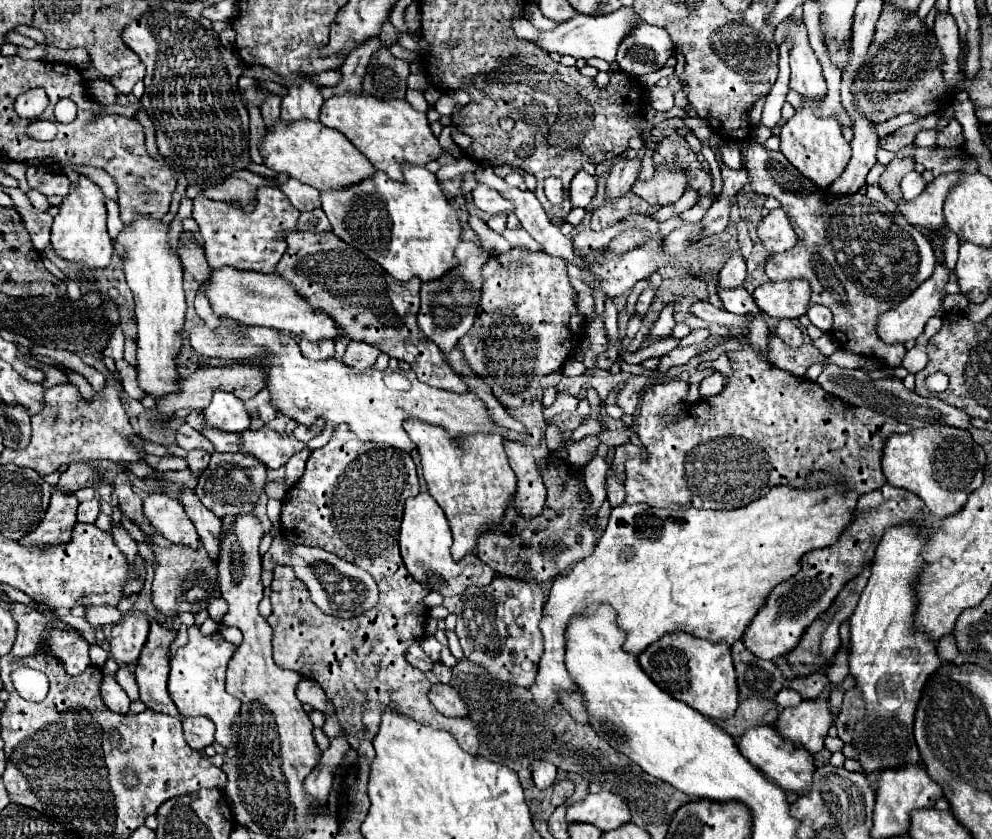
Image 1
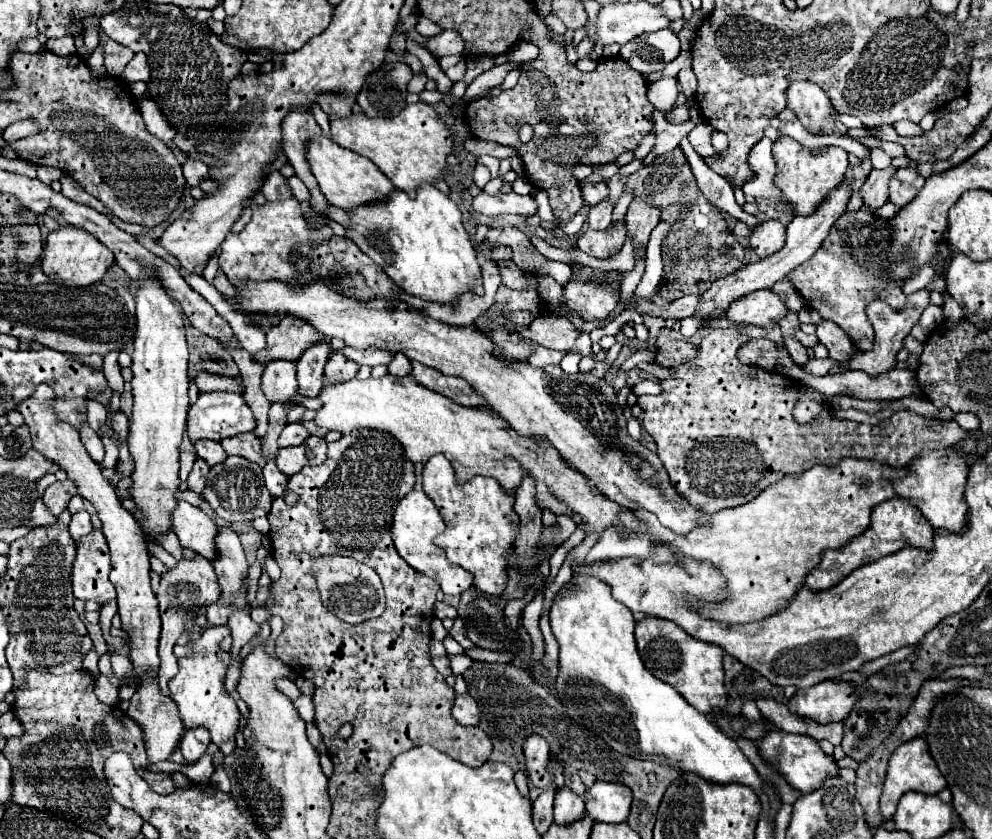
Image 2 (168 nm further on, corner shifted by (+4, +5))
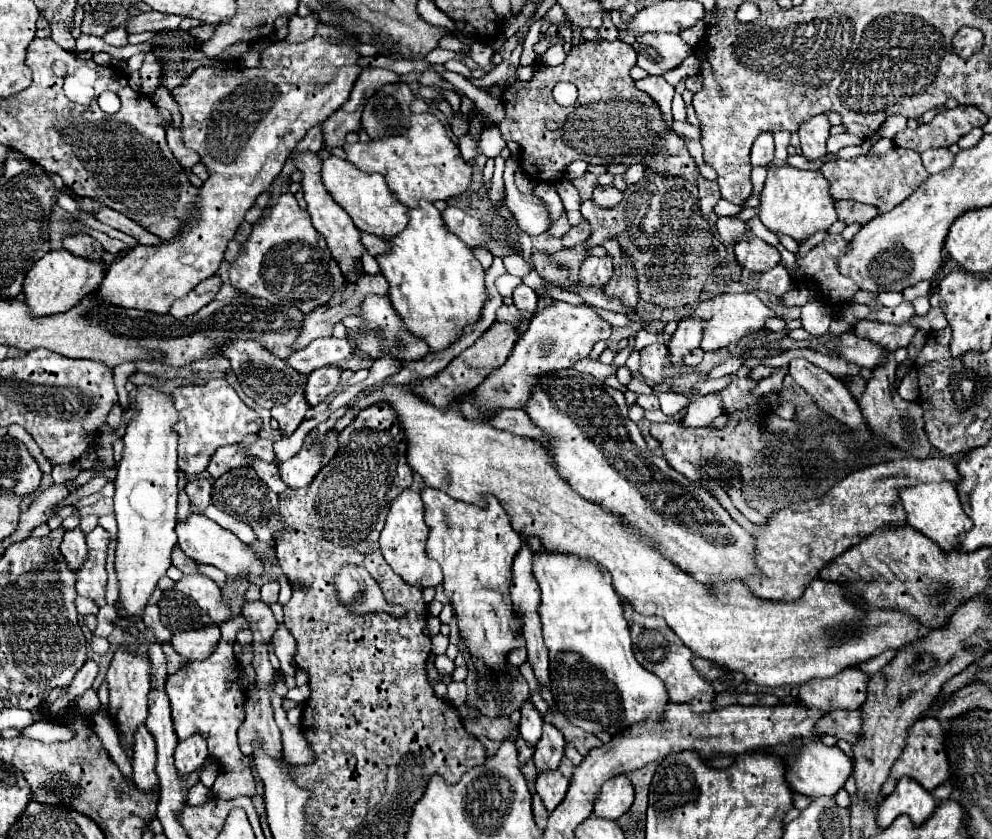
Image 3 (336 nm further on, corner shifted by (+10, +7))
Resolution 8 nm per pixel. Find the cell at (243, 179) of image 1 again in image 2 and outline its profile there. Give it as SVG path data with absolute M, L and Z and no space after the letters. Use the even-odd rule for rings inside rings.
M186 159L182 169L184 169L184 177L186 177L188 185L192 185L192 187L200 185L202 179L208 179L208 167L200 159Z

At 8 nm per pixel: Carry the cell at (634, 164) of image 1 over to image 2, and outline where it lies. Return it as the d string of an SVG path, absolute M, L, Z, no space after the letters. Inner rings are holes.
M602 201L594 205L588 213L588 229L606 229L612 223L612 205L608 201Z

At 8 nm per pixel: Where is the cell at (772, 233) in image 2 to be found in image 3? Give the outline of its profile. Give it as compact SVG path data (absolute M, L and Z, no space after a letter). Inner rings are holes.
M758 237L740 239L734 245L734 255L738 265L750 269L752 273L764 273L780 263L780 251Z

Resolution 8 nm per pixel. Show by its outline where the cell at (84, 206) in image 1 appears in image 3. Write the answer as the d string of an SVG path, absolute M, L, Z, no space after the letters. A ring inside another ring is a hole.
M62 247L48 251L40 261L30 267L24 279L24 297L26 301L30 301L32 313L60 313L62 309L70 309L70 305L76 305L86 293L94 293L94 289L100 287L102 279L104 267L100 261L78 257Z

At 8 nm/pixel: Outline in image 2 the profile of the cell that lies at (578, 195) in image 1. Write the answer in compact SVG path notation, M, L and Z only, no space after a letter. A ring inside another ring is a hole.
M582 183L582 197L590 203L590 205L598 205L600 201L604 201L608 197L608 187L606 183Z

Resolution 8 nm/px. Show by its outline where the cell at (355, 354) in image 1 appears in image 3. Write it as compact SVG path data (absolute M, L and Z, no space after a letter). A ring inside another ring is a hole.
M326 365L326 367L314 369L306 383L306 401L310 405L324 401L324 397L336 389L340 375L342 375L342 369L336 365Z

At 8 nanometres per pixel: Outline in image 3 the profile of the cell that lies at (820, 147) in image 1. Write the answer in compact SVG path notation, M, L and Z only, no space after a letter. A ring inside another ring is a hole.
M792 165L768 167L768 177L764 191L760 195L760 221L766 229L774 233L786 233L796 241L802 241L816 231L828 229L838 217L834 209L834 199L830 195L830 183L822 177L822 171L796 169Z

